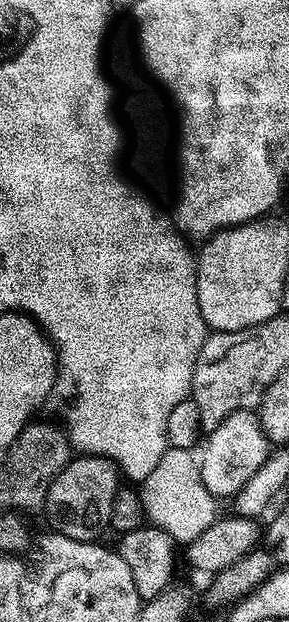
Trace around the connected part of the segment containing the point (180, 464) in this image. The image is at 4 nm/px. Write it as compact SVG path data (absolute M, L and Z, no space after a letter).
M167 447L160 462L148 478L141 481L138 493L141 498L143 515L155 528L168 533L180 544L194 541L217 519L217 499L204 486L197 459L187 448Z

